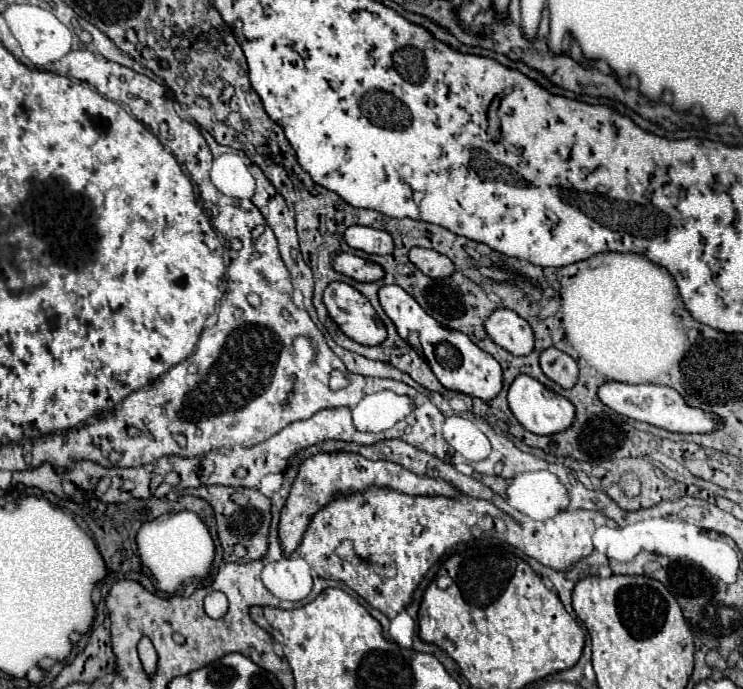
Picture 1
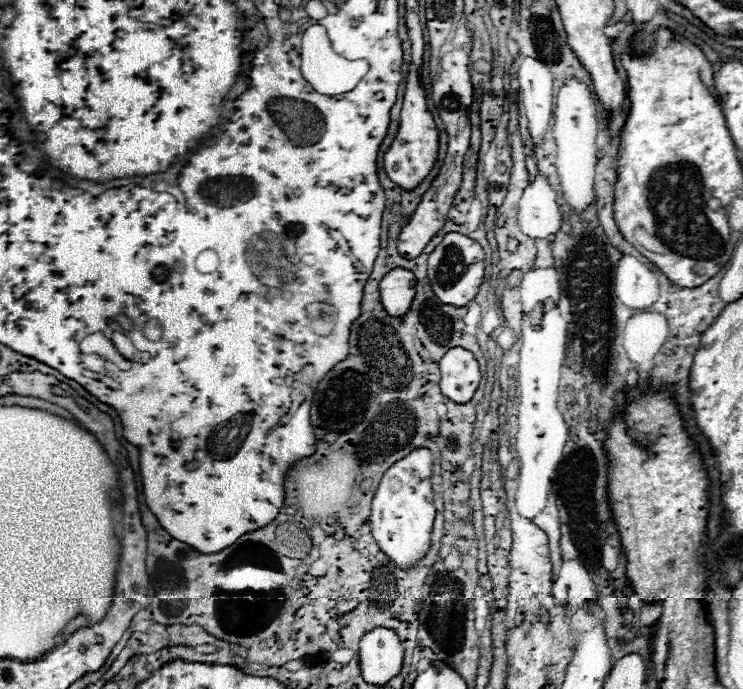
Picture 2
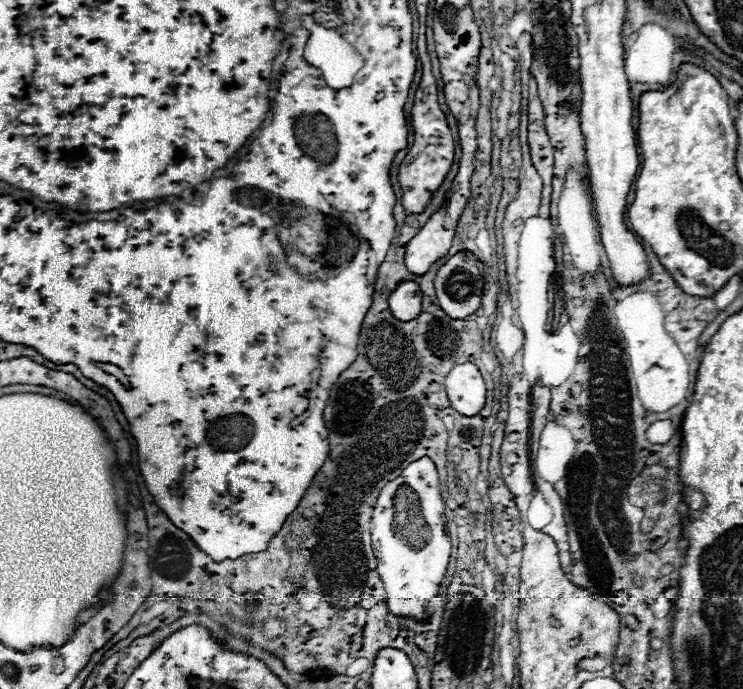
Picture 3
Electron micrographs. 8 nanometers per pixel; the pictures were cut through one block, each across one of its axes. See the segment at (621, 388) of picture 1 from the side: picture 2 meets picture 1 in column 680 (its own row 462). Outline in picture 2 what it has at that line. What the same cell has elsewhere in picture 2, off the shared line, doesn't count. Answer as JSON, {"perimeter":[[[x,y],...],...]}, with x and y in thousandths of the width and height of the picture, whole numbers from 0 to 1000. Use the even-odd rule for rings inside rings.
{"perimeter":[[[560,650],[544,668],[522,679],[501,726],[498,763],[511,798],[533,816],[538,827],[552,827],[579,798],[579,778],[584,766],[587,737],[581,717],[581,656]]]}

